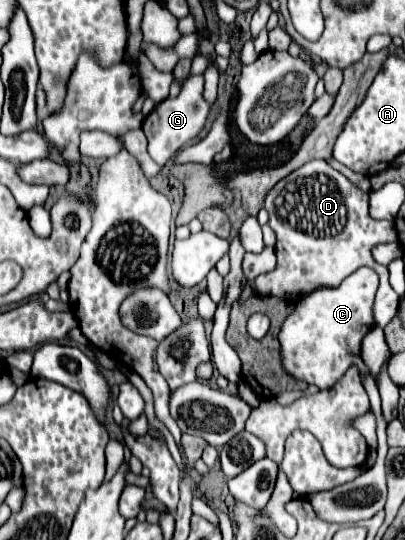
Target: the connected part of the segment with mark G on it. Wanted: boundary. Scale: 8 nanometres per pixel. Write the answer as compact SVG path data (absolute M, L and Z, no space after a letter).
M193 74L189 76L183 86L179 96L175 98L165 98L163 102L159 102L153 112L143 120L143 132L149 140L149 154L151 158L159 164L165 166L167 162L171 162L175 158L175 154L187 144L191 142L195 136L199 136L199 132L205 128L205 122L209 120L209 114L213 112L213 104L209 104L203 98L203 74Z

